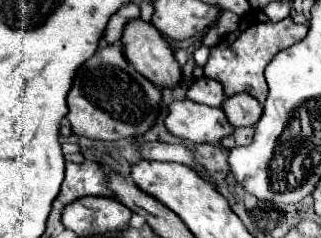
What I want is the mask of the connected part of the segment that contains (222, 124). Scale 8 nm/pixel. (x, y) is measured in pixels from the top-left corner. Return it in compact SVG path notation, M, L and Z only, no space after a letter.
M189 99L169 105L165 127L171 135L193 143L219 143L233 133L223 109L205 107Z

